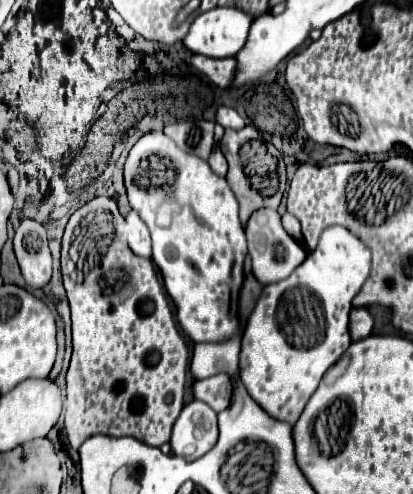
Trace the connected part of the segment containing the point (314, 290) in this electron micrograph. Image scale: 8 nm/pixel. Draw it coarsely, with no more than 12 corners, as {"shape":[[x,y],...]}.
{"shape":[[321,233],[265,285],[243,331],[245,389],[295,425],[349,349],[371,251]]}

